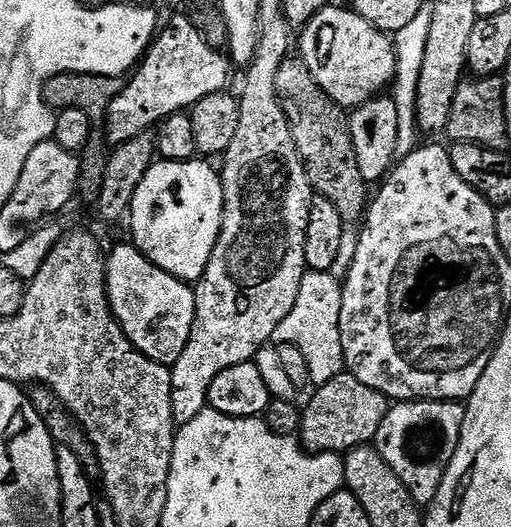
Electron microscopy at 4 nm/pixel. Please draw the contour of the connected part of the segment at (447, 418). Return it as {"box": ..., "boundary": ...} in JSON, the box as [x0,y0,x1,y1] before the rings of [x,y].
{"box":[373,399,466,506],"boundary":[[[423,399],[391,404],[384,423],[380,423],[380,431],[374,437],[373,444],[418,506],[434,504],[446,469],[452,463],[452,455],[456,455],[465,420],[466,407],[462,401]]]}

